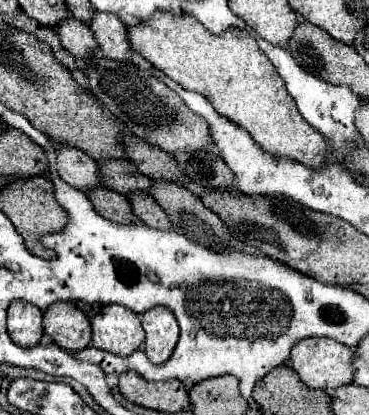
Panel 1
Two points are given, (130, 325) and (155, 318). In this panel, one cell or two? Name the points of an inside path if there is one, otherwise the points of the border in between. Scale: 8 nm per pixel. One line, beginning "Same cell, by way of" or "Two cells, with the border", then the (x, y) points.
Two cells, with the border (140, 314), (141, 324), (143, 330), (145, 331), (145, 341), (143, 349)

